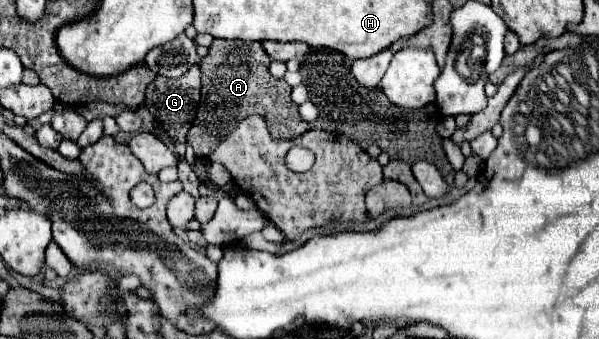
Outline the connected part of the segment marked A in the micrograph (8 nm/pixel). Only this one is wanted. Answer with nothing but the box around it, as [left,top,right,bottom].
[187,41,309,157]

